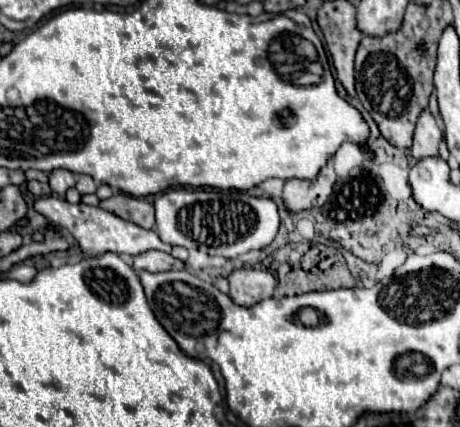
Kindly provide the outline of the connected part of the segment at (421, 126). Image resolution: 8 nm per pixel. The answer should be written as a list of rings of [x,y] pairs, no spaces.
[[[426,109],[420,113],[418,117],[418,125],[414,131],[414,145],[412,145],[412,155],[416,159],[424,159],[430,155],[438,155],[438,143],[442,139],[442,133],[436,125],[436,119],[432,117],[432,113]]]

